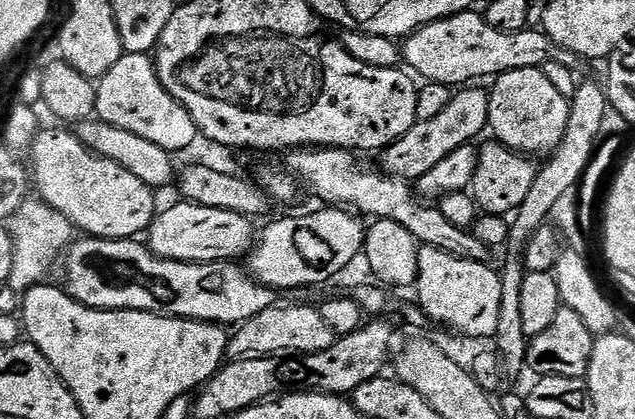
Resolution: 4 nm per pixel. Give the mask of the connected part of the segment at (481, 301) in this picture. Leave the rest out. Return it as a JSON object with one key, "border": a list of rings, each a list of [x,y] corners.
{"border":[[[420,245],[419,259],[417,260],[418,276],[415,277],[414,293],[419,293],[417,304],[423,309],[432,323],[440,322],[443,326],[452,326],[459,334],[468,334],[471,338],[494,339],[501,311],[501,284],[500,271],[490,270],[486,261],[474,262],[468,258],[458,258],[446,254],[432,246]]]}

